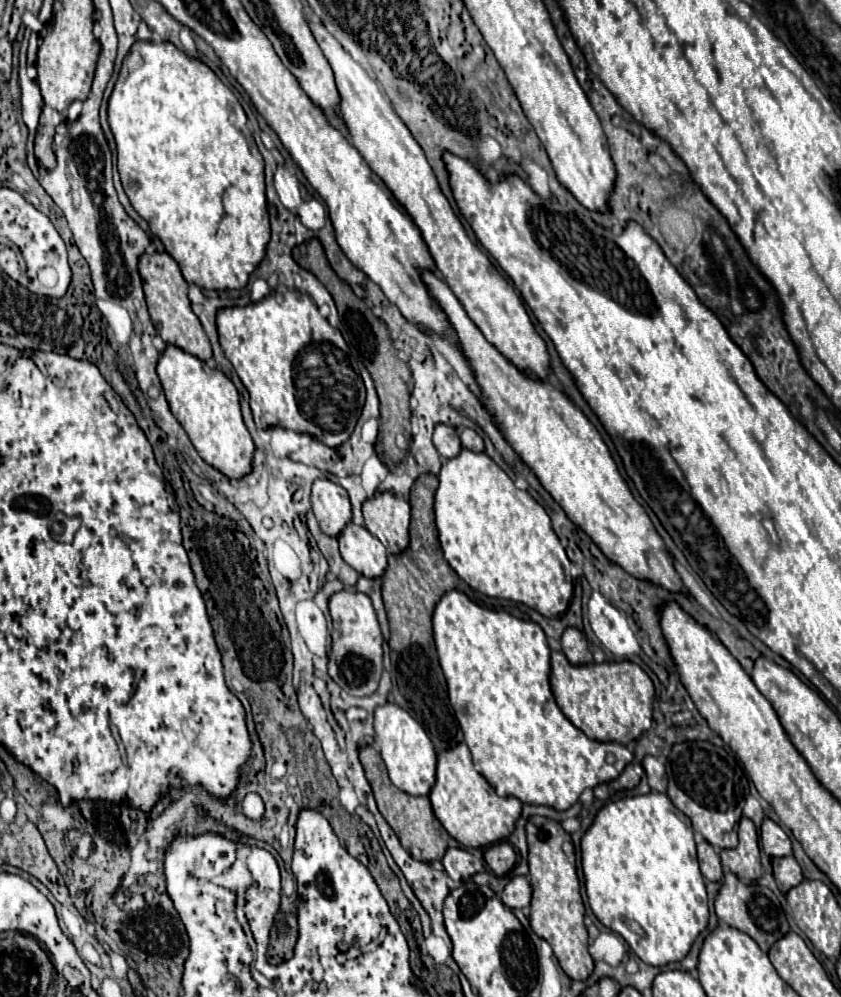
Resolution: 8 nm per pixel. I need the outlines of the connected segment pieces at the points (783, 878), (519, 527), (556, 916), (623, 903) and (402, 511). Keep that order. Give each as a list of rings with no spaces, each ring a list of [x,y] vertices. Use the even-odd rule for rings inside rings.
[[[792,855],[790,857],[772,859],[772,867],[774,867],[776,883],[778,883],[778,887],[780,887],[782,893],[790,891],[794,885],[798,885],[798,883],[804,881],[802,869],[800,869],[800,865],[796,863],[796,859]]]
[[[462,449],[458,457],[452,457],[448,459],[442,469],[440,469],[440,475],[438,475],[438,489],[436,489],[436,501],[434,501],[434,511],[436,511],[436,527],[438,527],[438,539],[440,539],[440,545],[442,545],[442,551],[444,551],[444,557],[446,561],[450,563],[450,567],[464,579],[464,581],[472,587],[472,589],[488,595],[488,597],[500,597],[500,599],[510,599],[510,601],[518,601],[518,603],[524,603],[532,609],[536,609],[538,613],[542,613],[544,617],[556,617],[556,615],[562,615],[570,603],[570,597],[572,597],[572,575],[570,575],[570,559],[566,557],[566,551],[564,547],[560,545],[552,525],[550,525],[550,517],[548,513],[542,509],[542,505],[538,505],[534,501],[534,497],[528,493],[528,491],[520,491],[514,481],[486,455],[486,453],[474,453],[474,451],[468,451],[468,449]]]
[[[534,817],[526,829],[528,837],[528,867],[530,867],[530,927],[546,939],[558,957],[560,967],[570,979],[584,981],[594,969],[594,961],[588,953],[588,933],[584,927],[584,905],[580,897],[580,883],[576,875],[576,857],[570,835],[558,821]]]
[[[650,791],[646,795],[634,795],[634,797],[622,797],[618,801],[610,801],[606,803],[594,817],[590,829],[584,833],[582,841],[580,841],[580,849],[582,849],[582,871],[584,871],[584,885],[586,885],[586,897],[588,897],[588,905],[592,909],[592,913],[596,915],[596,919],[608,927],[610,931],[618,933],[624,937],[624,941],[630,945],[630,949],[648,965],[656,965],[656,967],[662,967],[662,965],[668,965],[672,961],[680,961],[692,947],[692,941],[698,937],[698,933],[702,929],[706,929],[708,925],[708,897],[706,897],[706,887],[704,887],[704,877],[698,869],[698,857],[696,857],[696,845],[694,845],[694,835],[692,835],[692,825],[690,825],[690,819],[680,813],[672,801],[664,795],[664,793],[658,793],[658,791]],[[630,921],[638,923],[644,931],[644,935],[638,935],[634,933],[628,925]]]
[[[382,491],[362,503],[364,525],[390,553],[400,553],[408,545],[410,503],[390,491]]]

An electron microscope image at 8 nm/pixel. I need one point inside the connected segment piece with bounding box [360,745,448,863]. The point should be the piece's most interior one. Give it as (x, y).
(412, 819)

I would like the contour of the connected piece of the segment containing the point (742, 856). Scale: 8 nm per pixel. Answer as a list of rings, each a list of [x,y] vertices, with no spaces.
[[[748,817],[740,819],[738,839],[740,839],[738,847],[720,851],[722,865],[728,867],[732,873],[736,873],[744,881],[756,881],[762,873],[760,849],[758,849],[758,831],[756,831],[756,825]]]

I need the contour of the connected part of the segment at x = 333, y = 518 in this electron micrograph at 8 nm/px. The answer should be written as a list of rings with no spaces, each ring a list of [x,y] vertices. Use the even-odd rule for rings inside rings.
[[[318,479],[312,485],[310,499],[320,529],[330,537],[338,537],[344,525],[350,523],[352,519],[350,499],[346,489],[330,479]]]

